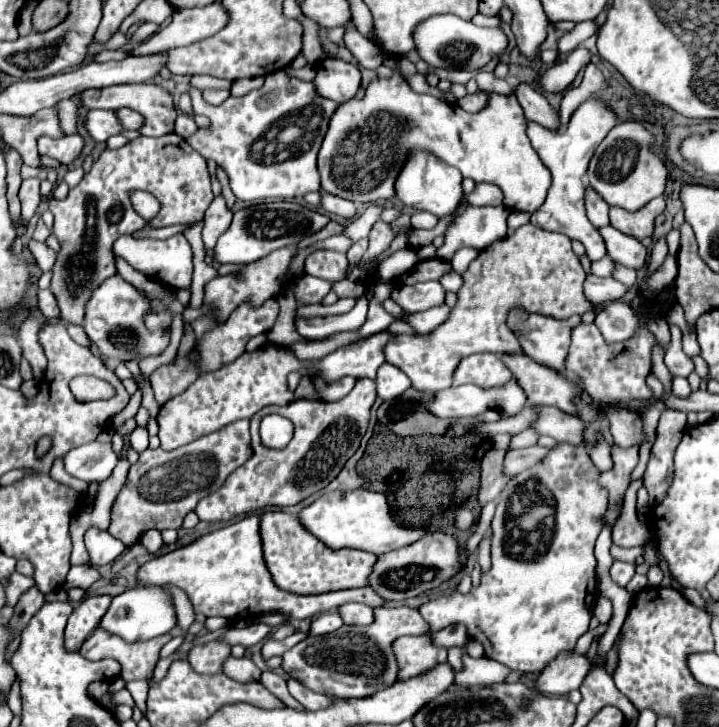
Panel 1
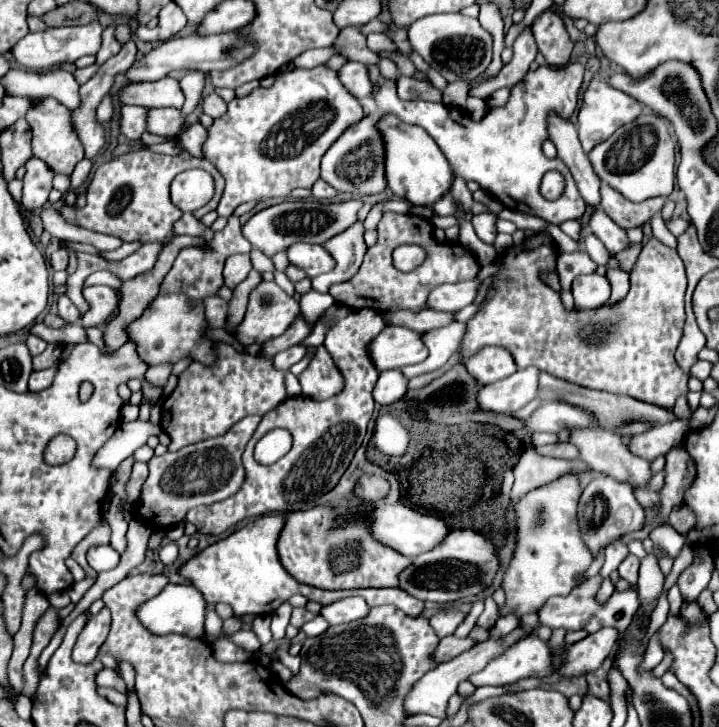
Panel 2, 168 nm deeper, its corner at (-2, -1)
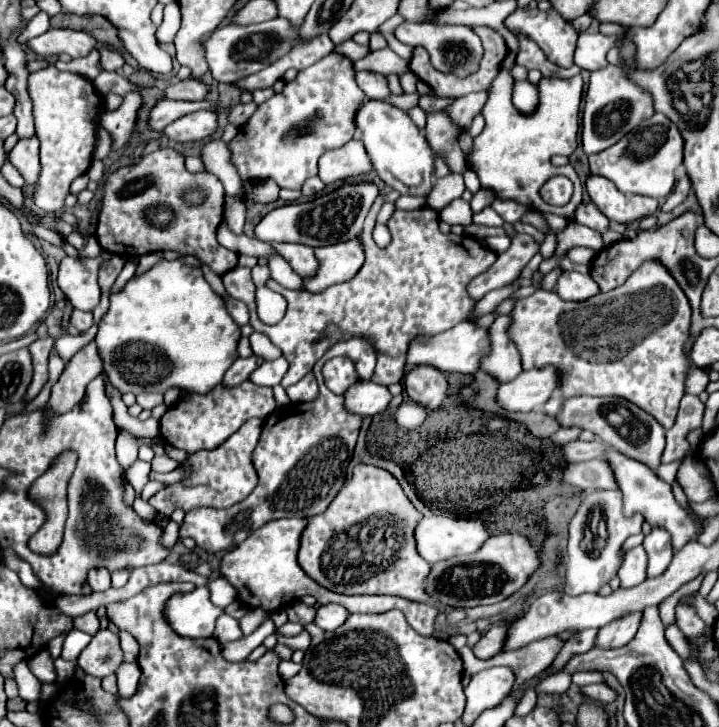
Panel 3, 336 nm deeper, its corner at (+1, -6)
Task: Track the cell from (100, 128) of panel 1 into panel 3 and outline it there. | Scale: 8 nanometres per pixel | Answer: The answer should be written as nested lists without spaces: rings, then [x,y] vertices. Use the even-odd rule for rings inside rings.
[[[159,100],[149,116],[149,126],[155,130],[163,130],[177,118],[197,112],[197,110],[217,110],[217,104],[211,104],[207,100],[201,102],[185,102],[185,100]]]

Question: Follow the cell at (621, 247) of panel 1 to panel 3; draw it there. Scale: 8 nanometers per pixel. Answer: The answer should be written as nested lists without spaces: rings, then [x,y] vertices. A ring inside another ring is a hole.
[[[589,202],[589,204],[579,204],[573,218],[575,218],[575,222],[585,224],[585,226],[589,226],[589,228],[593,228],[593,230],[595,230],[595,228],[601,230],[605,244],[613,244],[613,242],[621,240],[621,234],[609,230],[609,220],[607,220],[607,216],[605,216],[593,202]]]

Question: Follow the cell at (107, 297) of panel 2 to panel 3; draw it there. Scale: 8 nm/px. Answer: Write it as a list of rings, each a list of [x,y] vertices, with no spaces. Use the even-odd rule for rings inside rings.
[[[65,256],[59,264],[59,288],[71,300],[77,310],[93,310],[99,302],[101,290],[97,284],[97,272],[101,258],[71,258]]]

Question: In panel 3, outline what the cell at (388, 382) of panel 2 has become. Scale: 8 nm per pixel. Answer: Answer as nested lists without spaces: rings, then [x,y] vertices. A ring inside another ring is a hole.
[[[357,382],[345,392],[345,408],[359,416],[375,416],[383,412],[389,400],[389,390],[375,382]]]

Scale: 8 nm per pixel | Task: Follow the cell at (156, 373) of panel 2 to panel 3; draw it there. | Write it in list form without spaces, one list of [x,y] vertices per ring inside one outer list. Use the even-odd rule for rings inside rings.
[[[139,394],[137,396],[137,404],[141,406],[141,408],[147,408],[147,410],[153,410],[155,406],[159,406],[159,404],[163,404],[163,394]]]

